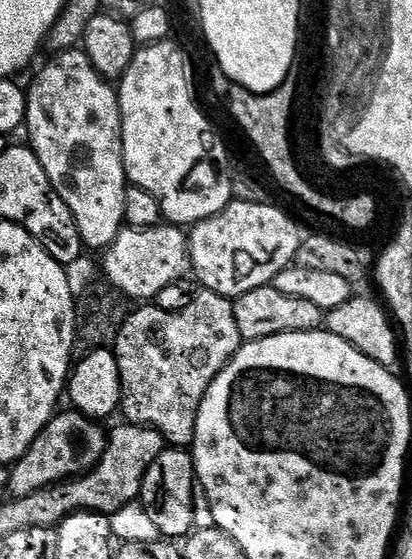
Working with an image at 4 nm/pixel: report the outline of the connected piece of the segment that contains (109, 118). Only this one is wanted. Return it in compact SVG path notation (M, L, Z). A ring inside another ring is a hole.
M81 49L60 51L57 52L53 58L54 60L35 77L34 84L29 84L26 92L28 109L26 110L24 131L25 134L30 134L28 146L30 150L36 153L40 165L44 165L44 173L48 173L48 181L52 181L52 189L56 189L56 193L60 193L60 197L64 197L68 209L72 209L72 217L80 229L80 237L82 238L83 244L85 244L89 250L91 247L92 250L98 251L97 253L102 253L113 246L116 237L123 231L126 221L124 217L124 193L128 186L128 176L126 174L126 166L124 165L124 157L122 156L122 114L120 113L118 92L115 84L111 82L111 80L105 79L100 73L96 73L96 69L92 65L92 61L88 61L85 51Z

